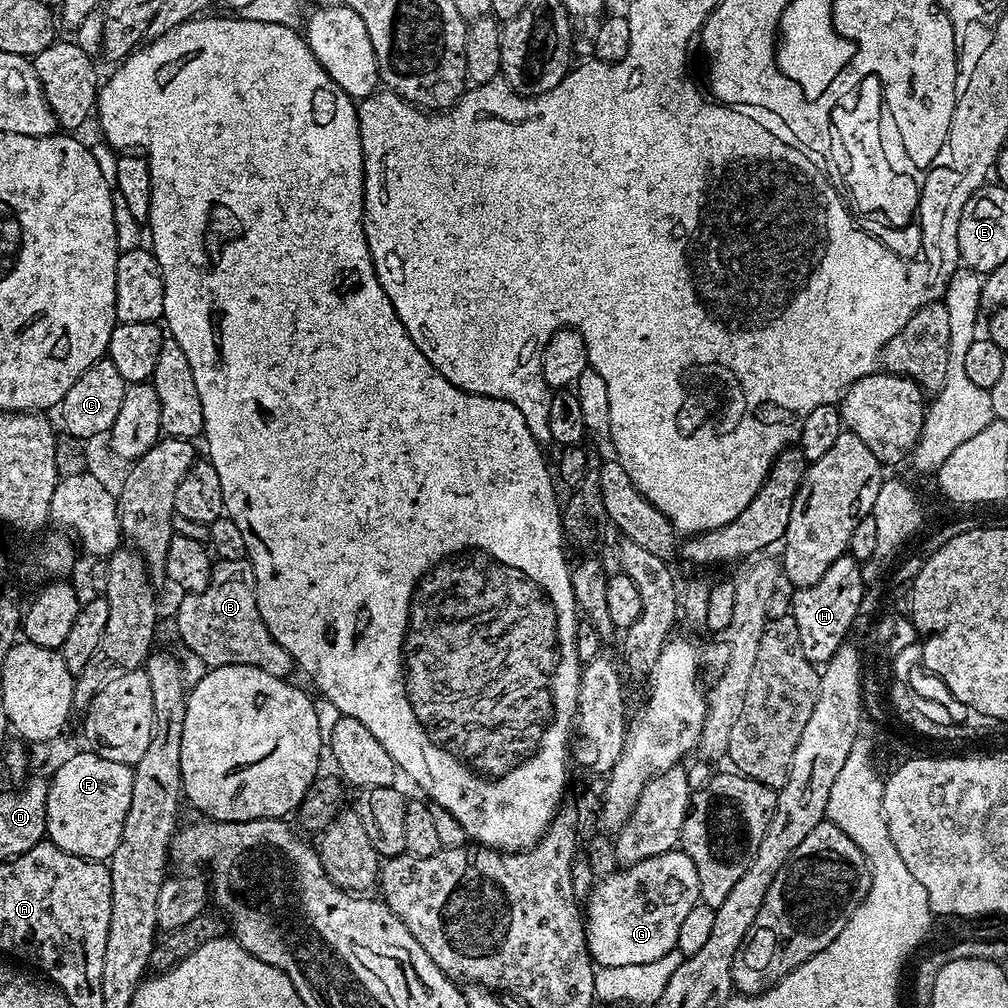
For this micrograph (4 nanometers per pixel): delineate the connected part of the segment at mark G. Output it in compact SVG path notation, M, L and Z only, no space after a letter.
M673 850L666 854L658 854L654 858L646 858L637 864L629 864L624 872L612 872L604 881L597 883L592 889L590 898L586 902L586 931L588 934L588 953L599 967L627 966L635 963L654 963L656 959L661 959L668 951L675 949L678 942L678 929L682 926L682 921L686 914L695 904L700 903L700 891L698 890L698 870L694 870L694 862L682 850Z

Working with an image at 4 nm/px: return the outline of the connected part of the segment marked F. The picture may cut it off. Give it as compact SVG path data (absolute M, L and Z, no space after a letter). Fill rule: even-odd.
M91 750L68 756L50 776L46 800L46 836L54 846L87 860L107 861L122 838L122 826L134 794L133 765L110 762Z

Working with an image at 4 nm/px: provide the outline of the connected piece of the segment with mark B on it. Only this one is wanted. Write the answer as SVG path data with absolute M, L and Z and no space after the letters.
M217 559L212 566L210 586L201 592L185 592L179 597L180 605L176 608L174 623L178 640L188 647L191 655L202 658L208 668L218 666L254 666L258 670L266 670L266 674L274 674L285 678L291 677L294 672L292 655L289 654L266 630L266 622L262 622L262 614L258 610L256 597L256 575L254 566L249 560L222 560Z

